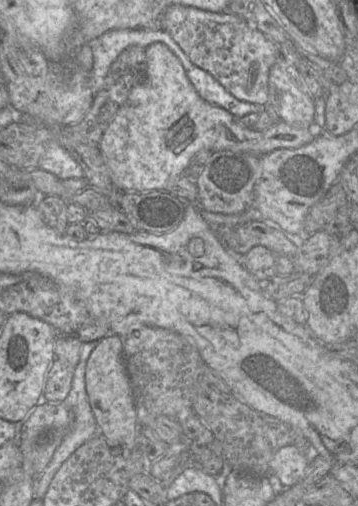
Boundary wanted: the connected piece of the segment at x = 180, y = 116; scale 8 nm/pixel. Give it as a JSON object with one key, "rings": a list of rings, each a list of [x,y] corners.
{"rings":[[[155,42],[146,48],[146,68],[104,131],[98,147],[116,186],[129,192],[149,192],[169,191],[172,181],[183,175],[191,158],[200,150],[244,151],[263,156],[280,148],[299,148],[314,138],[309,128],[294,127],[284,121],[260,131],[243,127],[228,111],[203,100],[188,79],[180,59],[166,44]]]}

